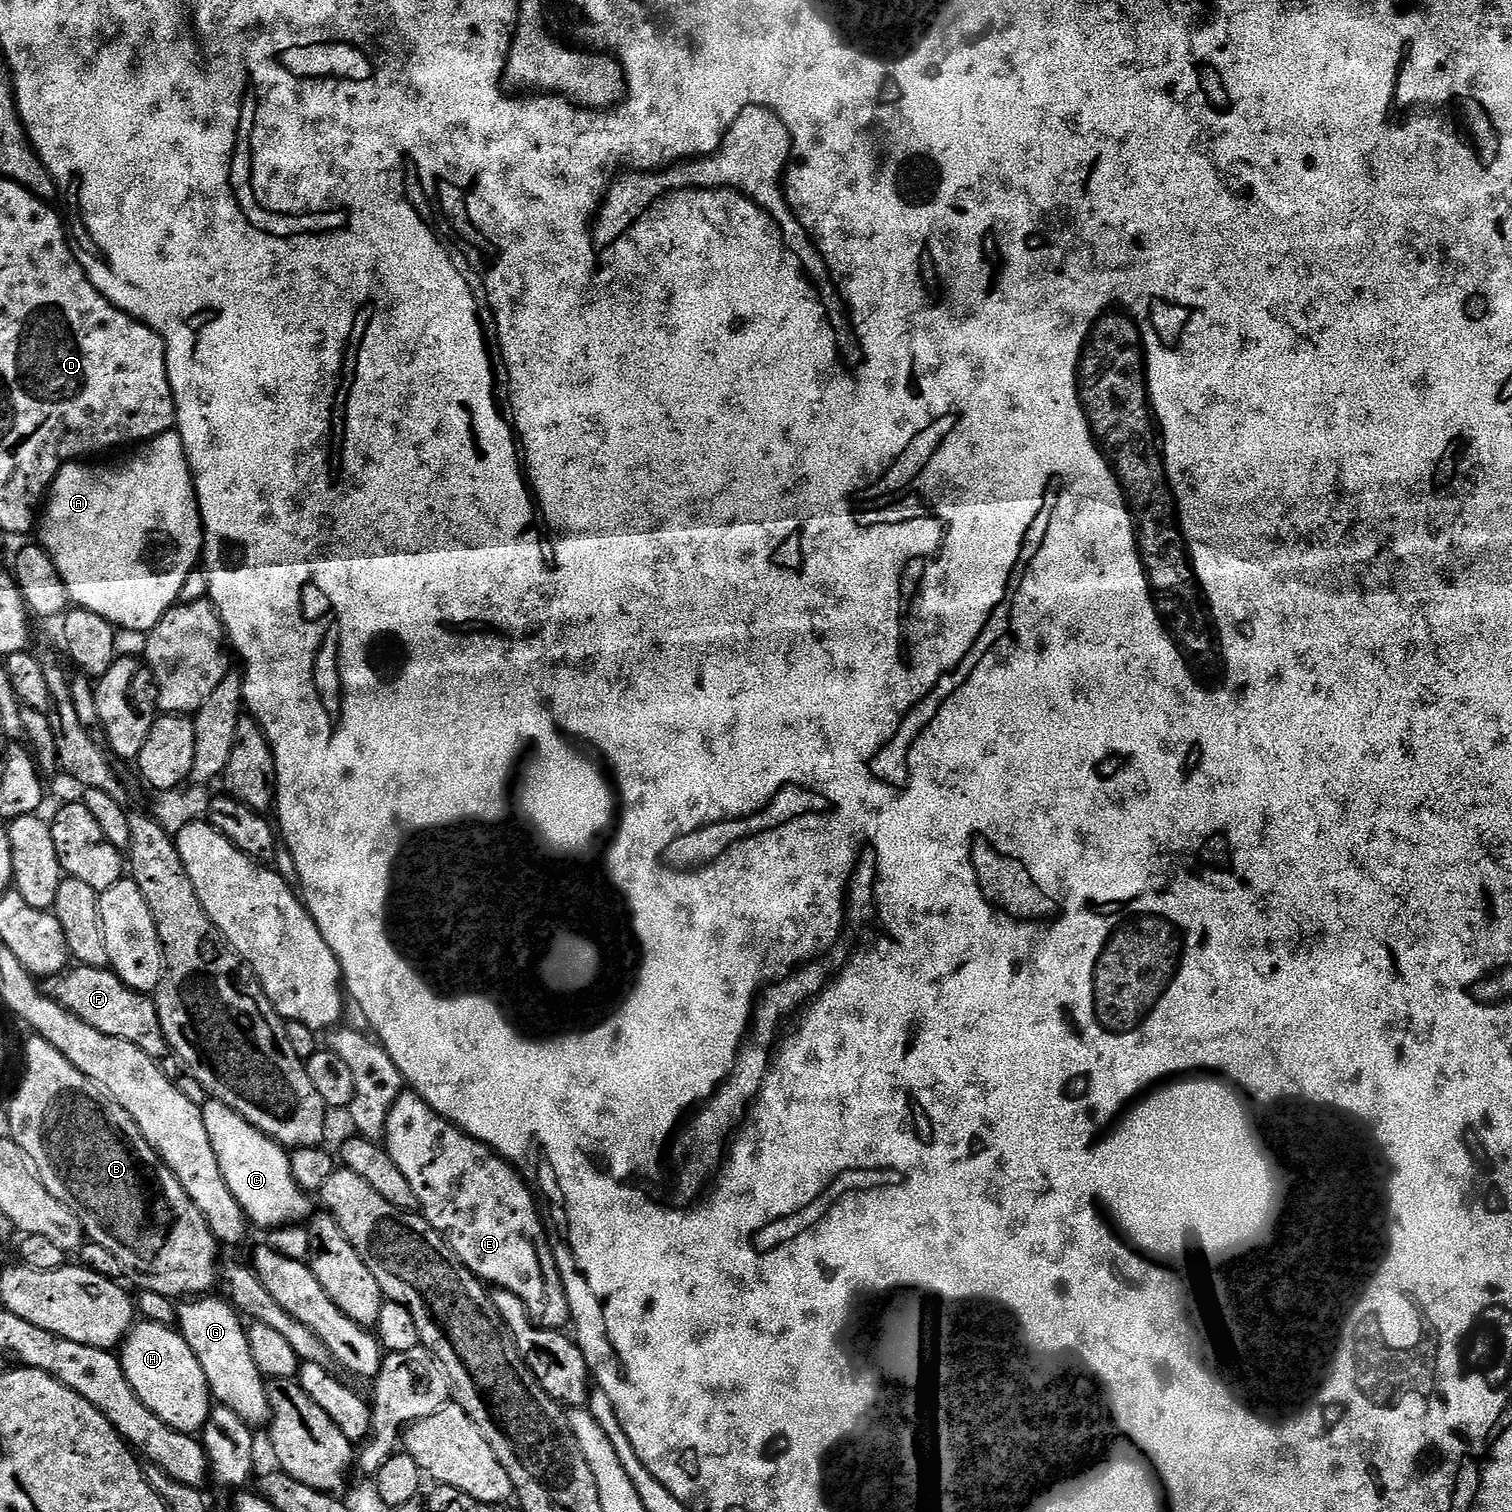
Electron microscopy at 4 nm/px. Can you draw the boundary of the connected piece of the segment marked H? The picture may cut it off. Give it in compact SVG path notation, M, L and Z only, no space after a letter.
M172 1326L133 1327L126 1343L119 1349L121 1368L138 1399L144 1401L156 1416L160 1416L176 1432L196 1434L208 1420L210 1393L198 1361L192 1359L190 1346Z

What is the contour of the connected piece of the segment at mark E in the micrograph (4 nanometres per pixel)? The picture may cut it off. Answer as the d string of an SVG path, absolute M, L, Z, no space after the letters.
M411 1090L402 1091L390 1106L382 1144L387 1148L390 1158L394 1158L394 1166L402 1170L403 1177L410 1184L418 1209L429 1224L427 1227L443 1241L455 1259L485 1285L522 1298L524 1311L537 1328L564 1330L569 1327L568 1299L556 1269L552 1244L549 1237L548 1240L544 1237L544 1224L540 1221L541 1209L537 1197L524 1177L508 1161L501 1159L480 1140L465 1135L455 1124L443 1120Z

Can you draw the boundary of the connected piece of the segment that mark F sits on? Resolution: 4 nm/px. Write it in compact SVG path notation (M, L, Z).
M73 967L55 978L45 979L42 991L58 1007L77 1016L86 1026L94 1026L98 1034L122 1038L138 1046L138 1050L142 1050L154 1061L164 1062L164 1059L169 1059L170 1049L162 1034L155 999L143 992L132 991L107 967Z

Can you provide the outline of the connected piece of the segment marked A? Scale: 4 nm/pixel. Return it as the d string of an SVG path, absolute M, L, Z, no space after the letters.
M175 430L163 432L153 440L147 441L135 450L129 451L125 460L116 460L113 464L92 464L96 462L73 462L64 464L52 480L52 487L48 489L46 499L42 504L42 511L38 516L38 543L45 548L66 590L68 599L77 608L84 608L88 612L106 618L117 629L138 630L149 633L152 627L166 615L168 609L179 601L179 591L186 580L186 576L197 567L202 556L204 546L204 525L200 522L200 505L196 503L196 486L188 467L188 459L180 441L180 434Z

